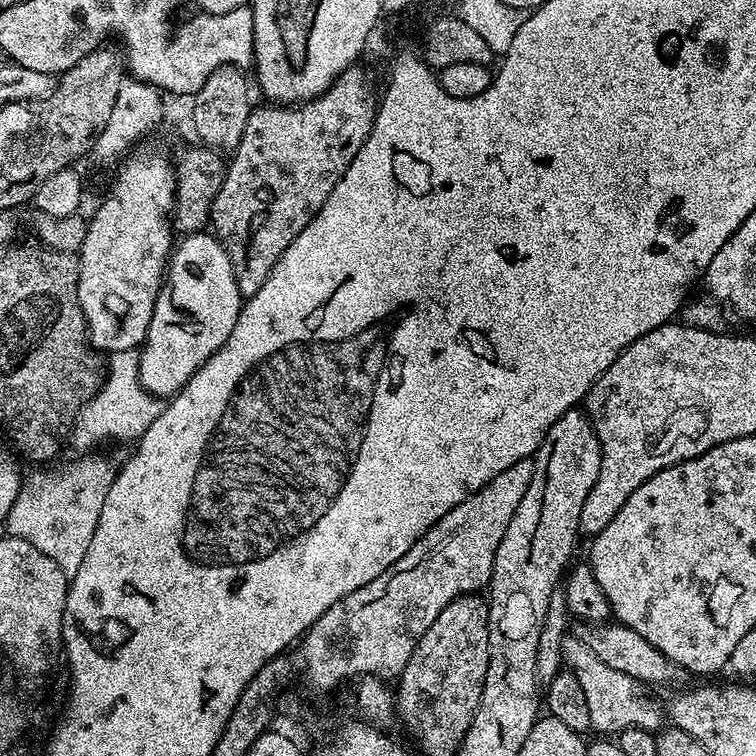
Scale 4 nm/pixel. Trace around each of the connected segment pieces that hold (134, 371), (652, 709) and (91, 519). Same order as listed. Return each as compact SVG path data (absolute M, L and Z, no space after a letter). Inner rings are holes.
M137 349L122 350L111 353L106 360L106 379L104 385L96 392L96 397L80 410L74 421L73 440L80 450L92 450L109 436L112 440L139 441L142 433L158 418L162 404L157 397L140 384L140 353Z
M575 634L565 636L562 642L562 654L566 668L577 676L581 689L585 692L586 705L589 706L592 727L600 734L619 734L632 725L645 728L655 733L665 723L665 713L648 696L643 696L635 680L632 680L622 670L613 670L606 666L586 642L582 642ZM661 723L661 724L660 724ZM660 724L660 725L659 725Z
M84 454L81 460L72 460L65 468L57 472L48 472L45 476L36 476L20 489L18 498L10 510L6 521L9 536L20 536L30 546L42 550L46 558L54 558L68 577L73 577L90 550L90 538L98 530L98 518L102 514L102 505L106 494L118 471L117 461L108 456Z

